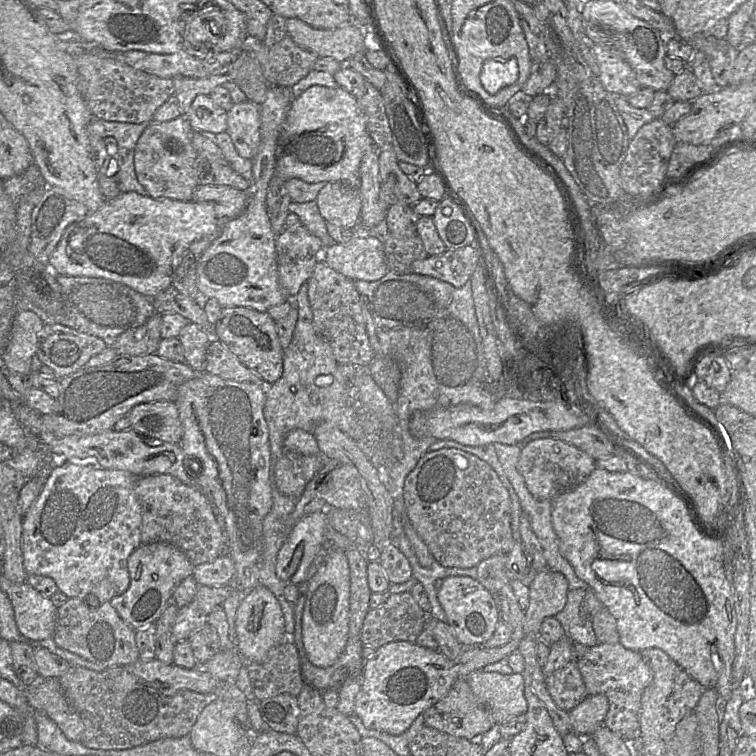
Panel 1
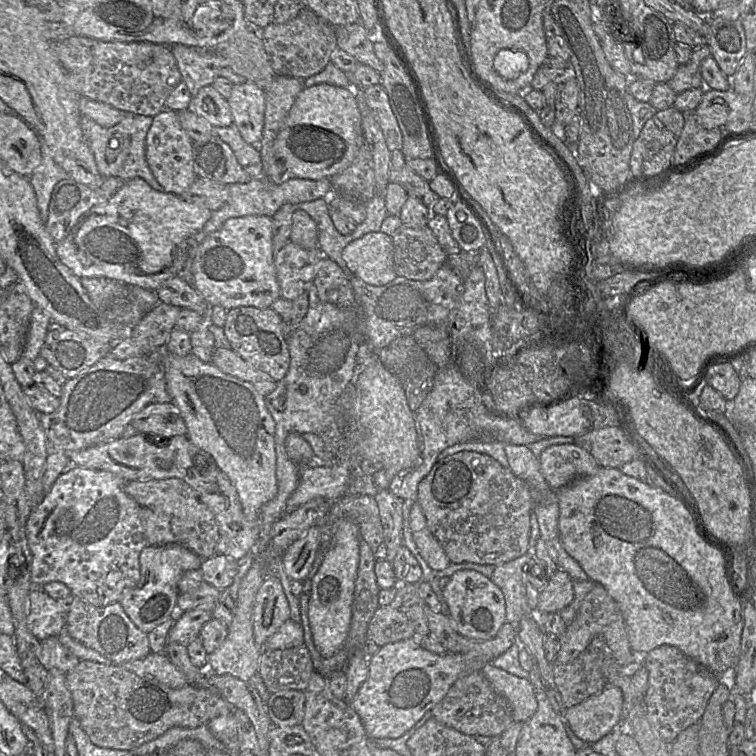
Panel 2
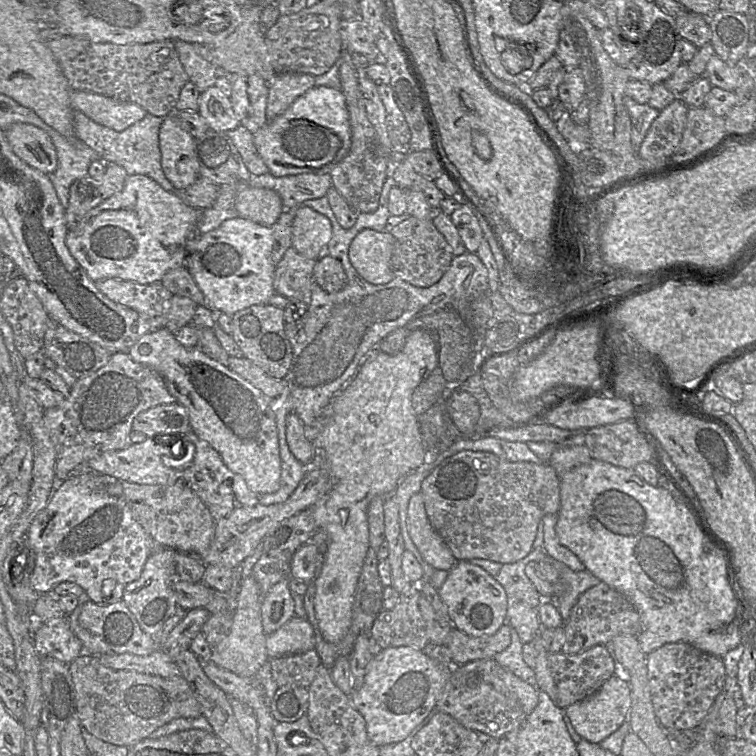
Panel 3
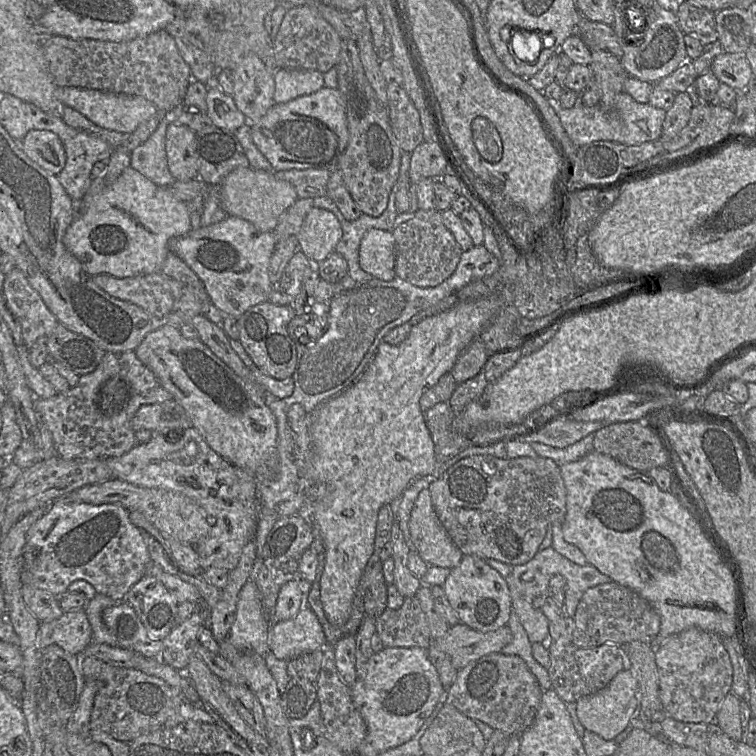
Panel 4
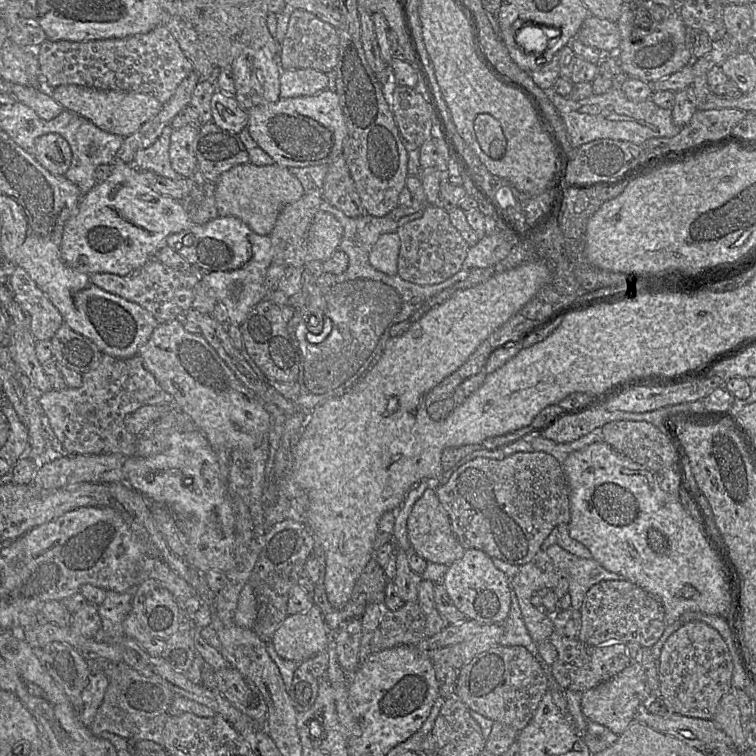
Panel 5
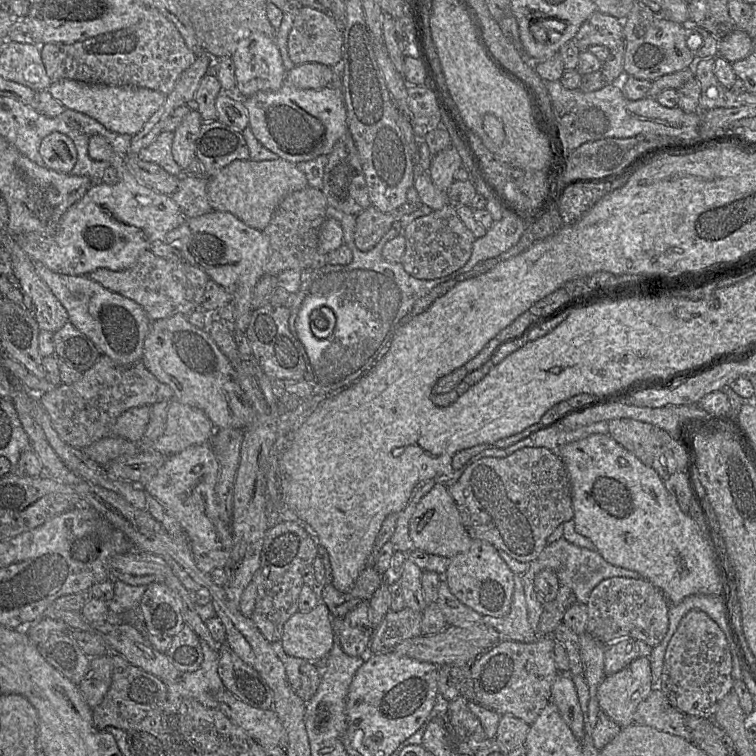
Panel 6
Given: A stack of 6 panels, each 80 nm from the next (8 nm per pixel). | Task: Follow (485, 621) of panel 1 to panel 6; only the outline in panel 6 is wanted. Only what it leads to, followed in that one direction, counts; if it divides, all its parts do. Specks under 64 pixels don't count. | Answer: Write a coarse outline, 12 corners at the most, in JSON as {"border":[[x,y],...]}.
{"border":[[472,539],[443,575],[483,617],[511,608],[515,574],[498,549]]}

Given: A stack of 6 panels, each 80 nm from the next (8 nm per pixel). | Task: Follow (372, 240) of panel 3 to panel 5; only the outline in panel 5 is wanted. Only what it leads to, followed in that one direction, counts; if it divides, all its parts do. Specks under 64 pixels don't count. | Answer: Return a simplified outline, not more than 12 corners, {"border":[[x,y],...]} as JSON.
{"border":[[382,234],[369,252],[377,271],[397,275],[400,239]]}

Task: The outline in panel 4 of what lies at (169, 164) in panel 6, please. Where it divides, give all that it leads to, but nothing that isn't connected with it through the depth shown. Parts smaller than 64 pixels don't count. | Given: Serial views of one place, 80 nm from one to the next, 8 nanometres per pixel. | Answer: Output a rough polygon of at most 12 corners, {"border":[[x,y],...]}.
{"border":[[163,113],[157,129],[130,153],[130,167],[162,187],[176,181],[168,169]]}

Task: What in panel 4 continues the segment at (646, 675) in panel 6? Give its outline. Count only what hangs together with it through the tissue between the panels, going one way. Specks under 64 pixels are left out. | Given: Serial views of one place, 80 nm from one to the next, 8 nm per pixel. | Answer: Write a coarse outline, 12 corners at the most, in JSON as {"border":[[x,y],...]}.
{"border":[[626,667],[581,697],[585,730],[613,740],[639,707],[639,684]]}

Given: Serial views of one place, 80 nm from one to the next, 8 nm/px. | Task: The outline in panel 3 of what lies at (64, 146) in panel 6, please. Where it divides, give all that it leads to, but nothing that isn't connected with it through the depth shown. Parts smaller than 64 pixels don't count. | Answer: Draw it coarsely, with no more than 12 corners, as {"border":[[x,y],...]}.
{"border":[[15,123],[4,133],[13,152],[45,174],[56,169],[46,132]]}

